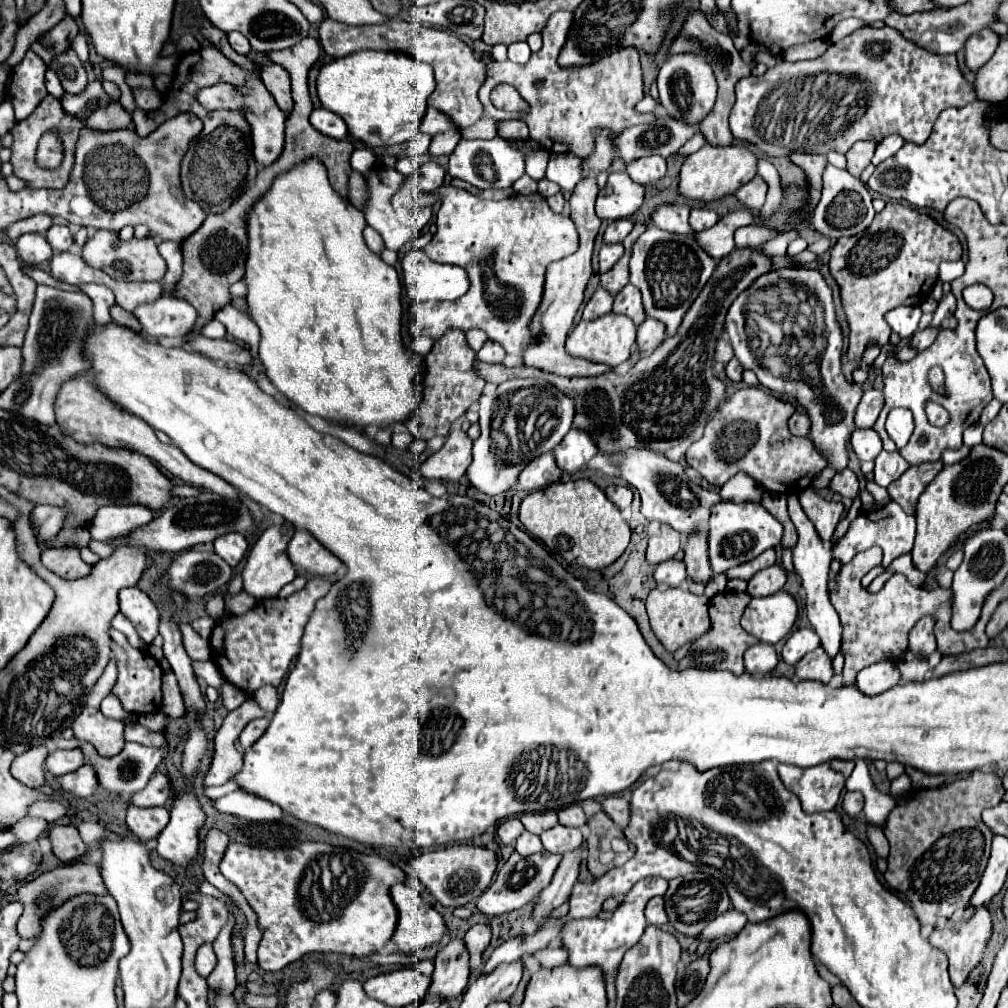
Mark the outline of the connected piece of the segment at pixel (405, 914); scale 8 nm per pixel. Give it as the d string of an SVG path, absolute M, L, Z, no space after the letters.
M395 884L389 894L399 914L393 934L397 954L409 956L419 948L429 948L437 942L443 942L447 936L447 924L443 916L433 906L425 904L413 888Z

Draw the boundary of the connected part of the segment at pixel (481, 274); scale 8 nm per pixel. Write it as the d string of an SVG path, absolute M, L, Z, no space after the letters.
M443 186L441 196L443 200L437 212L437 232L433 240L425 246L425 254L433 262L457 264L465 268L465 272L469 274L470 287L459 300L441 302L440 300L425 300L425 302L413 300L407 292L407 298L411 300L407 313L410 319L407 325L408 332L412 338L431 336L433 340L437 340L443 336L447 328L461 328L463 332L471 328L483 328L491 340L499 342L505 348L507 352L505 366L519 366L523 346L533 342L533 334L529 332L529 320L533 316L533 310L537 310L537 304L541 302L545 268L551 262L577 252L579 248L577 228L567 214L553 212L541 194L529 194L529 196L517 194L517 196L509 196L505 200L493 202L493 200L483 200L479 196L473 196L461 188Z

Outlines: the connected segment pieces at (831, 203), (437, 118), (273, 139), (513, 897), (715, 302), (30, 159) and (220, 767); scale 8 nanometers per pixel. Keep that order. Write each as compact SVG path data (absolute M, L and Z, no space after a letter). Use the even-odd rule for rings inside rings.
M827 164L823 174L823 194L809 218L809 226L831 240L837 240L841 236L855 236L859 232L865 232L873 222L873 216L875 210L871 206L871 194L867 186L859 178L853 178L847 170L839 170Z
M433 107L427 108L425 118L421 122L421 132L429 134L429 136L435 136L435 134L451 130L451 128L453 128L453 124L451 124L451 120L447 120L445 114L439 114Z
M257 76L249 78L247 86L243 86L243 88L235 88L235 86L201 88L197 92L197 100L207 110L241 110L245 114L247 122L251 124L251 134L253 134L253 154L255 154L255 160L259 164L263 164L267 168L281 156L283 144L285 144L285 120L287 120L287 116L285 116L285 112L281 112L277 108L273 96L269 96L267 88L261 84L261 78L257 78Z
M547 850L539 852L539 854L533 854L533 856L521 856L519 852L513 852L511 858L503 864L503 868L497 872L497 878L495 882L481 894L479 902L477 902L477 908L479 912L483 914L489 914L489 916L499 916L499 914L507 914L511 910L517 910L521 908L523 904L535 900L535 896L545 888L549 886L559 862L561 862L561 854L551 854Z
M763 246L735 248L723 256L717 270L691 304L685 320L675 336L663 340L663 344L649 356L641 358L625 376L617 376L613 370L589 376L589 378L561 378L545 374L557 390L575 400L573 428L587 432L599 452L607 458L621 458L627 448L641 448L653 452L667 452L683 442L695 428L699 418L711 416L719 400L725 396L725 384L711 372L713 344L717 332L721 332L727 308L733 300L749 288L749 282L769 272L773 260L763 254Z
M47 96L47 98L35 108L35 112L33 112L29 118L17 122L15 128L11 130L13 136L15 136L15 142L13 142L13 146L11 146L11 150L13 150L13 156L11 156L13 174L15 174L17 178L25 180L27 188L33 188L33 190L37 190L37 188L63 188L63 186L69 182L69 172L71 172L71 168L73 168L73 164L75 164L75 142L77 142L79 132L81 132L83 128L85 128L85 122L83 122L81 118L77 118L77 116L67 114L67 112L63 110L59 98ZM47 128L67 128L67 162L63 162L57 172L45 172L45 170L37 168L37 164L35 164L35 144L39 142L41 134L43 134Z
M249 696L237 710L231 710L227 714L227 718L223 720L223 726L217 730L213 744L215 744L215 752L211 758L211 766L203 778L203 786L221 786L227 780L231 780L231 776L235 776L235 772L241 770L243 764L243 754L239 754L235 750L235 740L239 738L241 730L255 718L265 716L263 708L257 704L257 700L253 700L253 696Z

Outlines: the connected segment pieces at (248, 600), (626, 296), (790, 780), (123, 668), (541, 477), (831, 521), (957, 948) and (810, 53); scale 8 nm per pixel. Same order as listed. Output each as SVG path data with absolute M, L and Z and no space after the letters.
M239 592L237 596L227 596L227 594L225 594L225 606L231 608L231 612L233 612L235 616L243 616L245 612L249 612L251 608L257 606L257 600L255 600L253 596L245 594L245 592Z
M627 284L615 296L613 312L629 316L635 322L635 326L639 326L645 320L645 312L643 312L643 304L641 304L641 294L637 292L637 288L633 288L633 284Z
M779 764L777 772L785 788L799 796L803 812L807 814L833 810L845 786L845 776L829 768L829 764L819 764L813 768L793 768Z
M110 628L111 636L111 652L112 658L117 658L119 664L119 676L117 682L111 690L113 696L119 698L119 702L123 704L123 708L127 712L133 714L145 714L145 712L155 712L161 708L161 680L163 680L163 670L159 668L157 660L143 650L135 650L126 640L126 637L121 632Z
M545 452L541 456L537 456L535 460L531 460L523 468L523 472L519 474L519 482L517 482L515 490L525 490L525 492L539 490L543 486L549 486L549 484L561 480L561 478L563 478L563 472L557 468L553 454Z
M813 488L803 490L799 500L801 500L801 506L803 506L805 514L815 524L817 534L829 546L833 530L835 530L835 526L837 526L837 522L841 518L841 512L843 512L843 504L839 504L839 502L825 502L821 496L817 496L813 492Z
M983 906L975 910L975 916L969 922L949 922L945 928L935 928L933 930L933 934L929 936L929 942L935 948L939 948L947 954L947 958L949 958L949 976L951 976L951 984L955 988L959 988L969 978L969 974L981 964L991 934L993 934L991 914Z
M815 40L815 42L807 42L807 44L799 44L795 48L789 48L783 58L789 62L799 62L799 60L813 60L817 56L821 56L827 48L831 46L829 40Z

